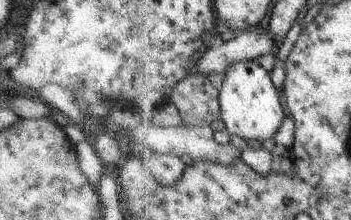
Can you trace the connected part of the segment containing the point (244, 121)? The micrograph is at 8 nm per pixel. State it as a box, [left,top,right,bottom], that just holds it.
[220,59,287,144]

